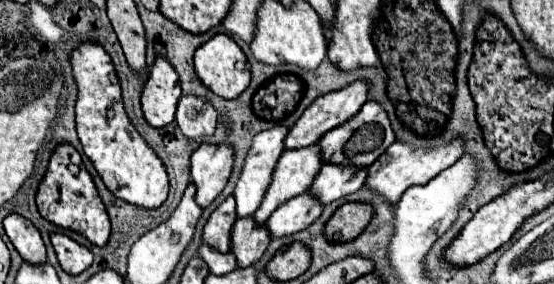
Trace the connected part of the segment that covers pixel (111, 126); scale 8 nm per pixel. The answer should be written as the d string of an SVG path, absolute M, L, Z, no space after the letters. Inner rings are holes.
M83 43L71 53L71 63L79 87L75 113L77 113L77 133L83 145L83 153L91 159L105 187L117 199L123 199L141 209L161 207L169 191L169 179L165 167L125 115L121 101L121 85L109 55L101 45ZM109 109L115 111L113 117L107 115Z

